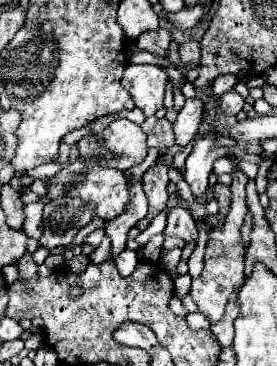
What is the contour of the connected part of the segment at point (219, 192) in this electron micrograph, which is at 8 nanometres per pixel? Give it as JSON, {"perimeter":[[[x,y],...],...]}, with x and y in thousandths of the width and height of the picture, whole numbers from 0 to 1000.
{"perimeter":[[[780,500],[765,516],[773,516],[773,544],[787,549],[794,577],[809,582],[809,598],[816,598],[816,582],[823,582],[823,571],[830,571],[830,511]]]}

